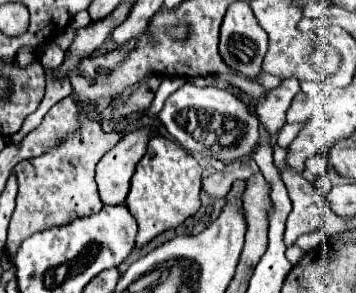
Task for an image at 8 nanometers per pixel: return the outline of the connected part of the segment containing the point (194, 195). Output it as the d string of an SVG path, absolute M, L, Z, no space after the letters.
M154 136L148 142L148 150L136 166L132 176L126 206L138 220L136 246L150 242L154 236L168 228L180 226L188 216L196 214L200 208L200 174L202 168L180 144L166 136Z

